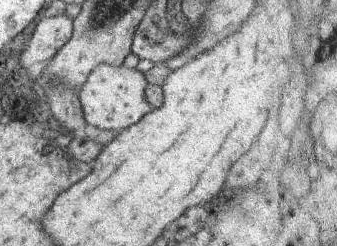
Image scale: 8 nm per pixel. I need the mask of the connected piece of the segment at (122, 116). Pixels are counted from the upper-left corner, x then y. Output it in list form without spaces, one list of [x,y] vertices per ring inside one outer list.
[[[122,64],[96,65],[77,91],[84,120],[96,128],[111,130],[114,133],[133,125],[151,111],[145,97],[146,85],[144,75],[135,68],[125,67]]]

